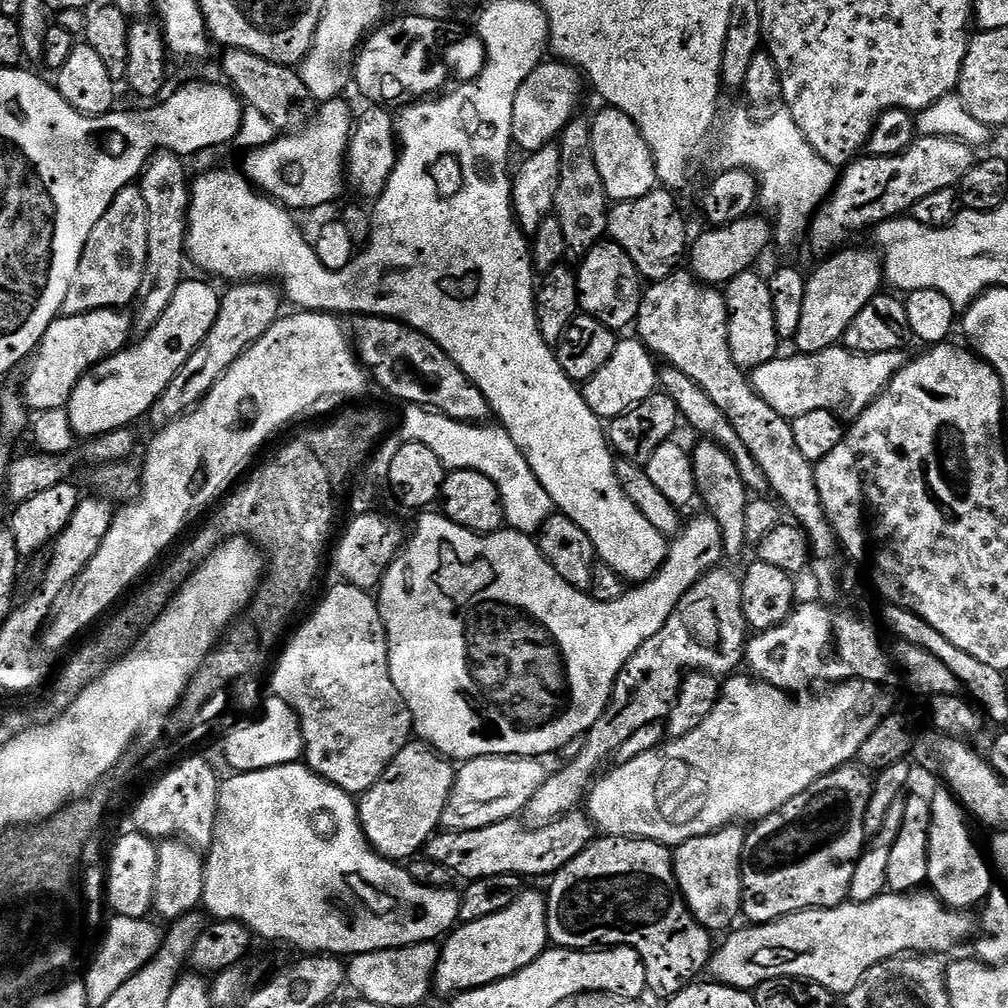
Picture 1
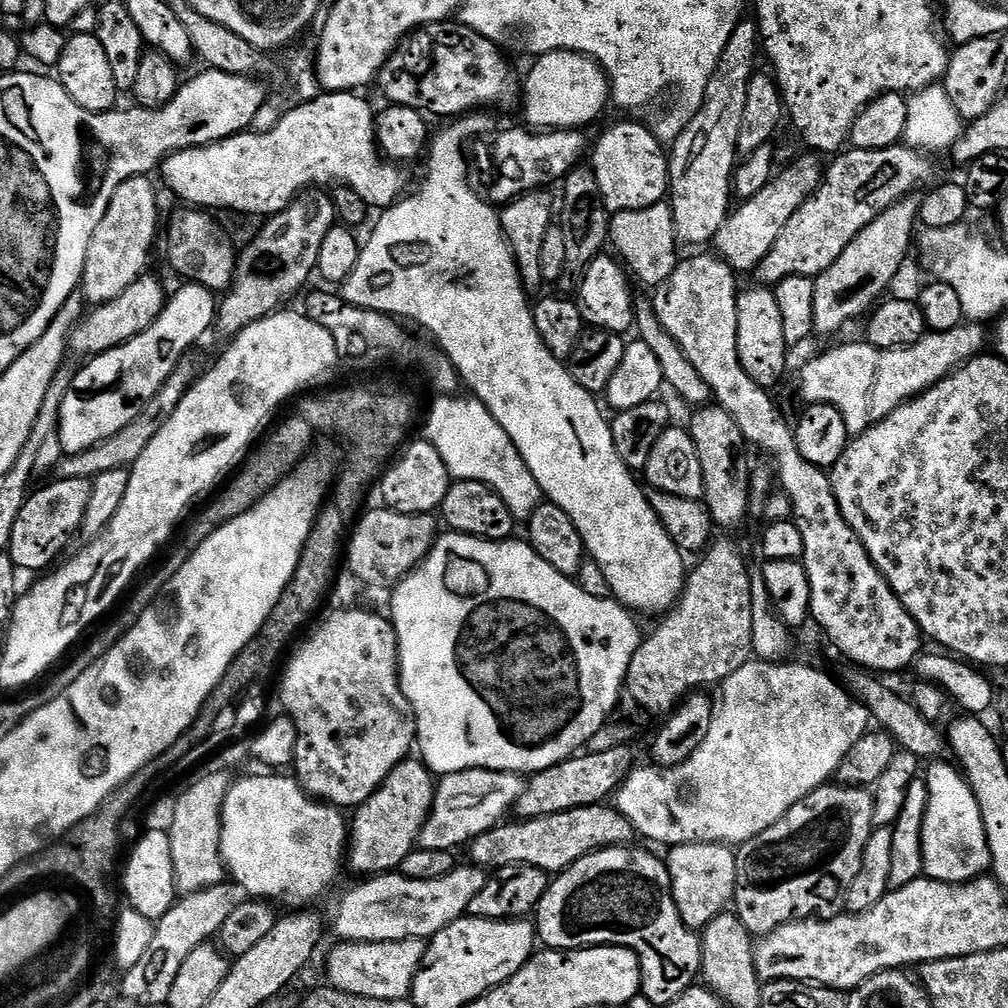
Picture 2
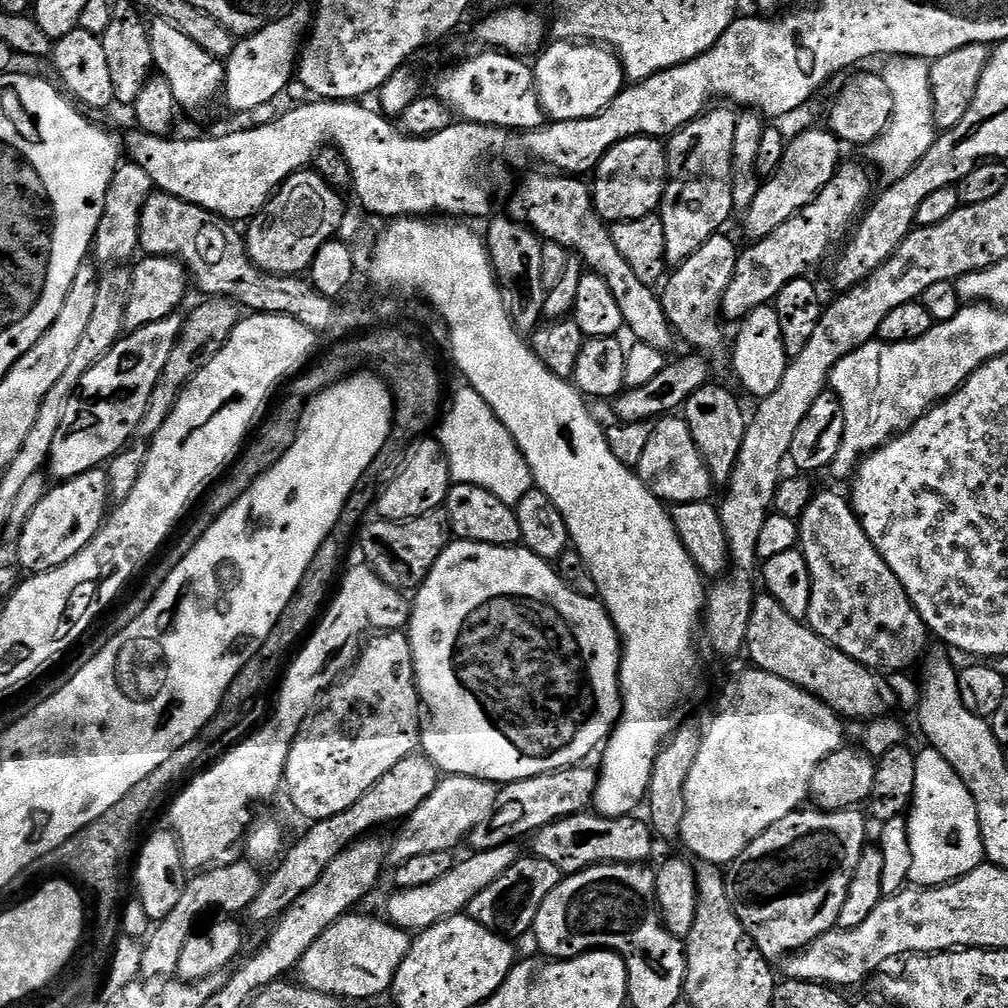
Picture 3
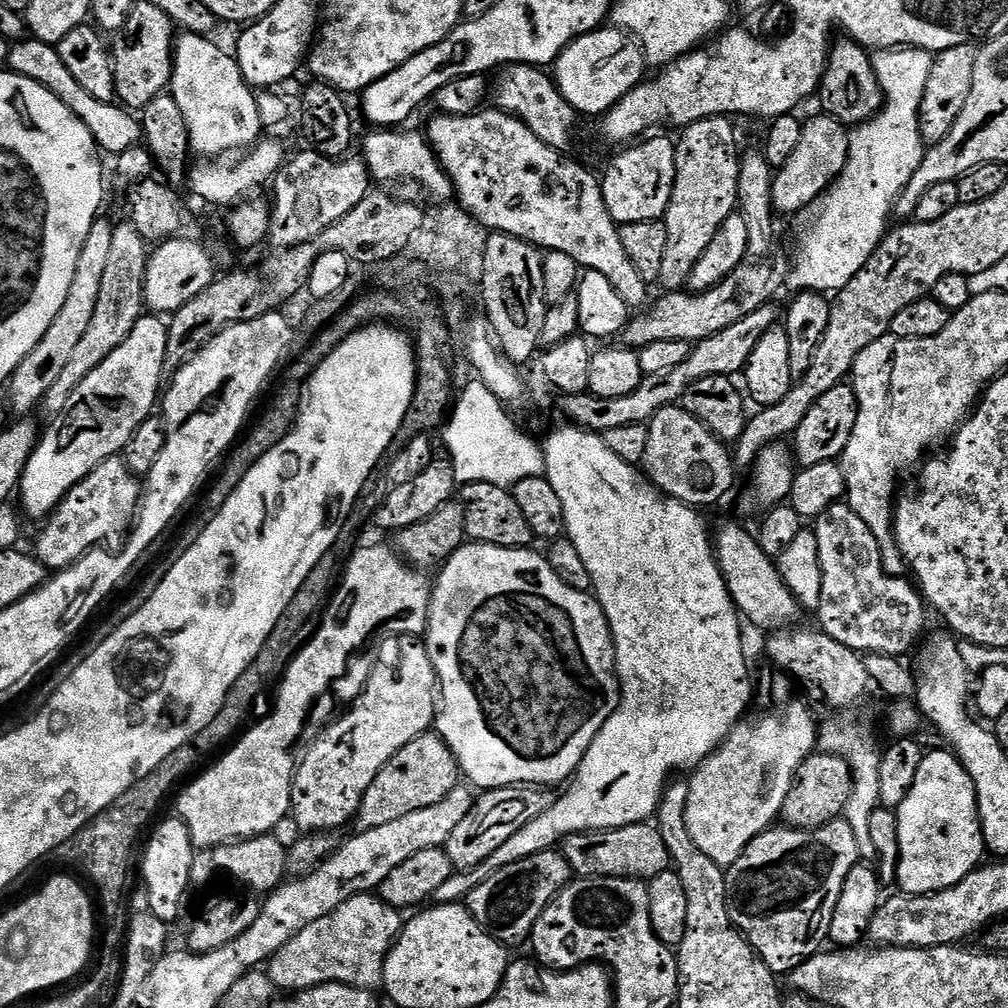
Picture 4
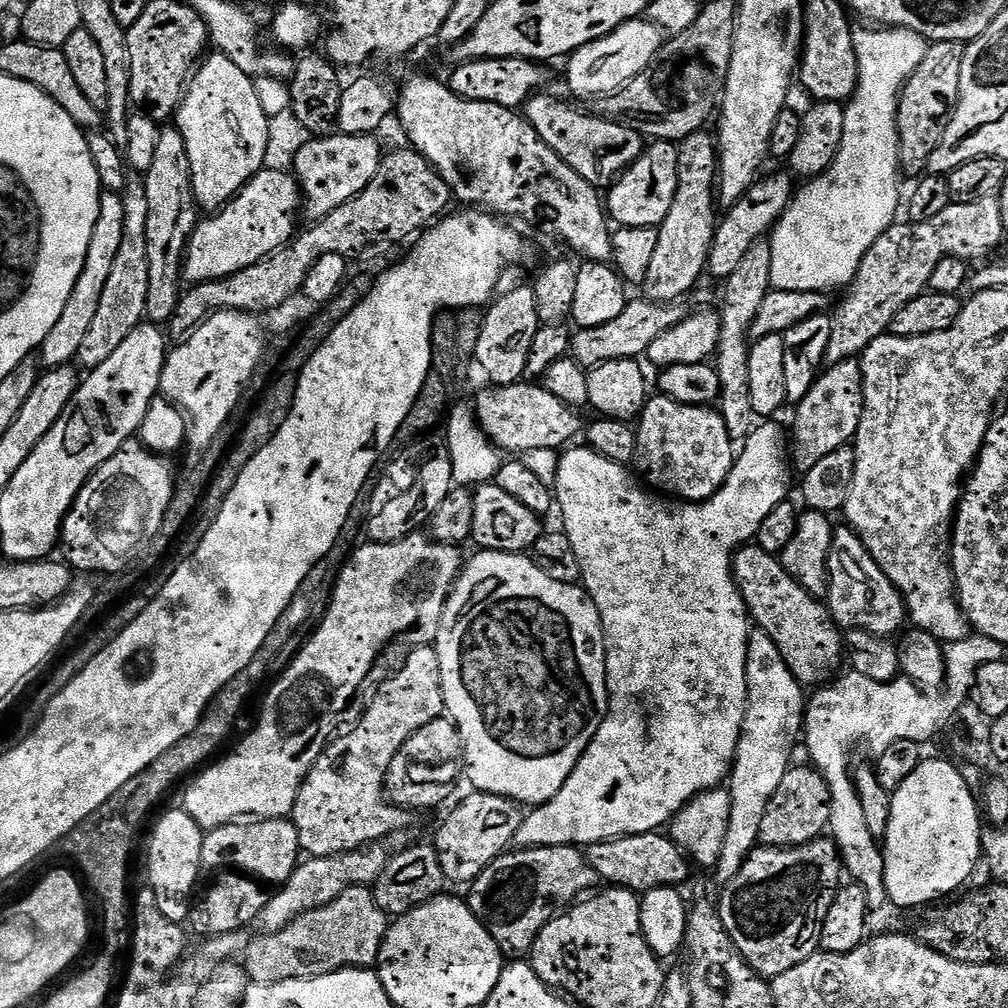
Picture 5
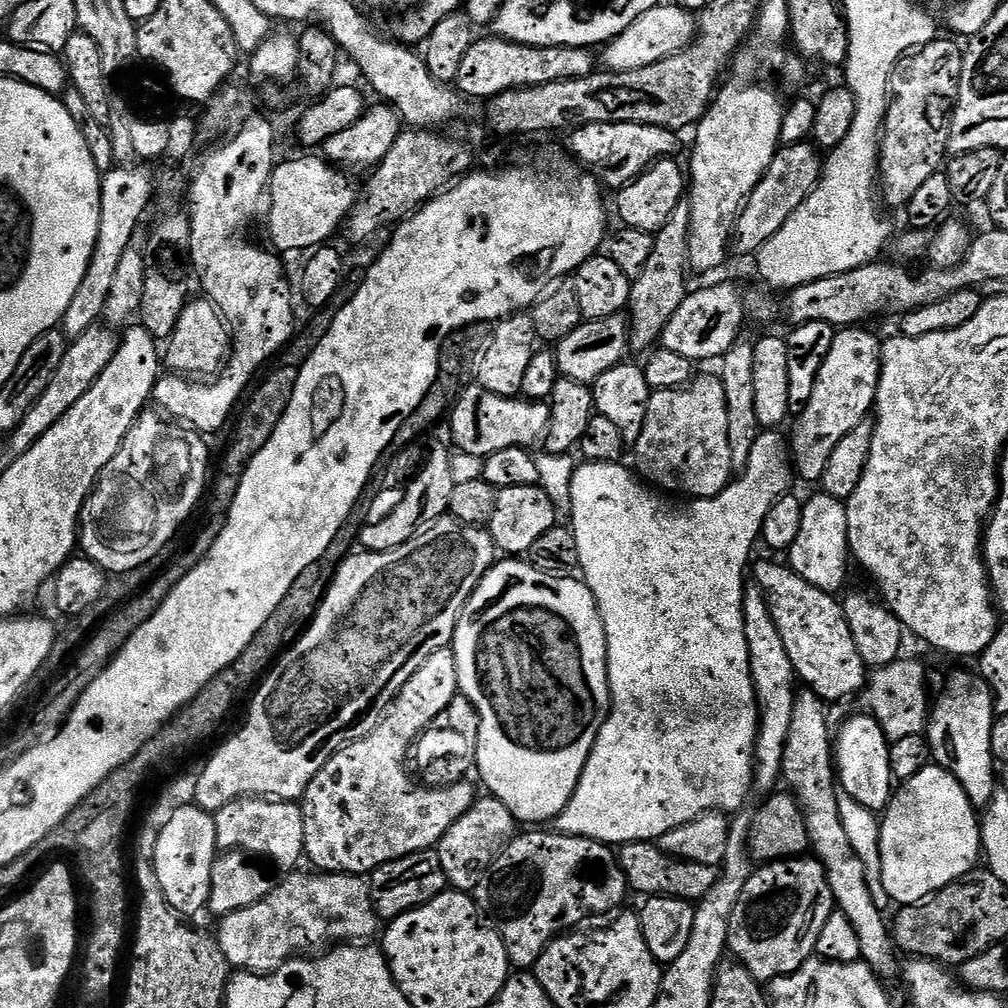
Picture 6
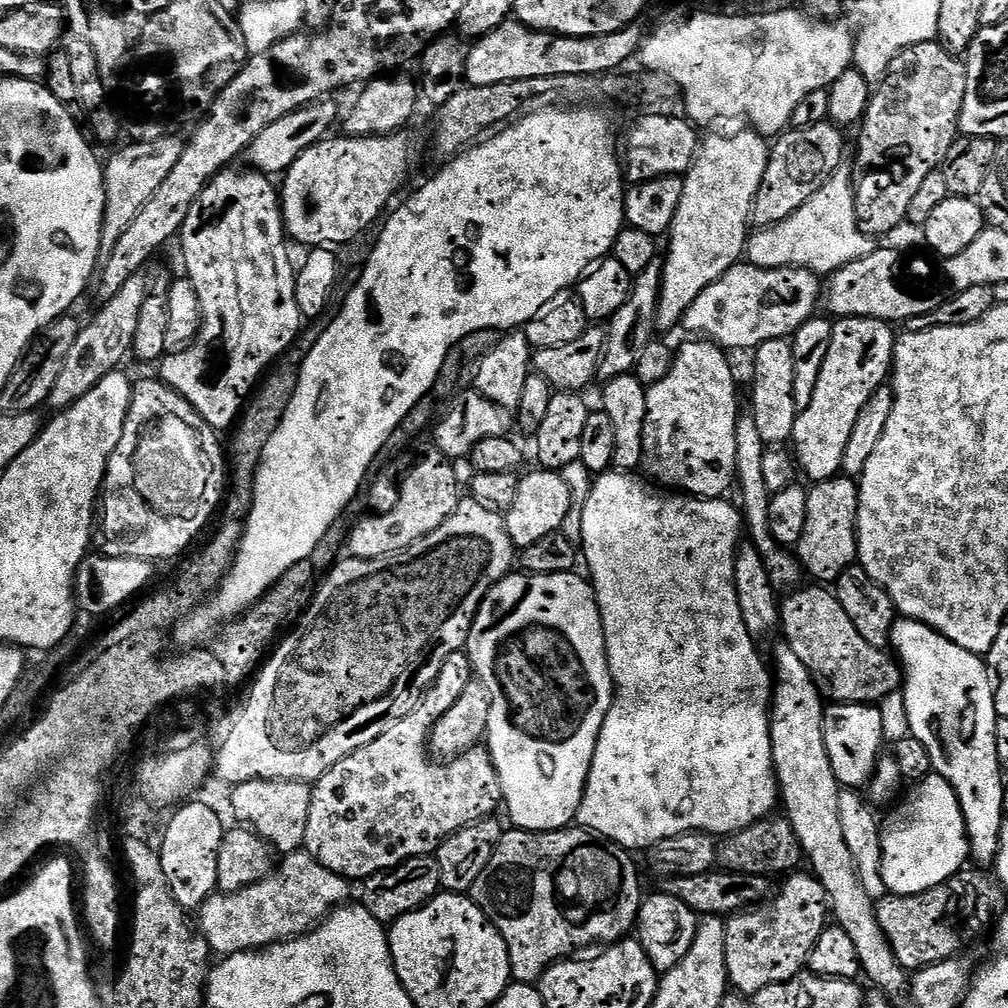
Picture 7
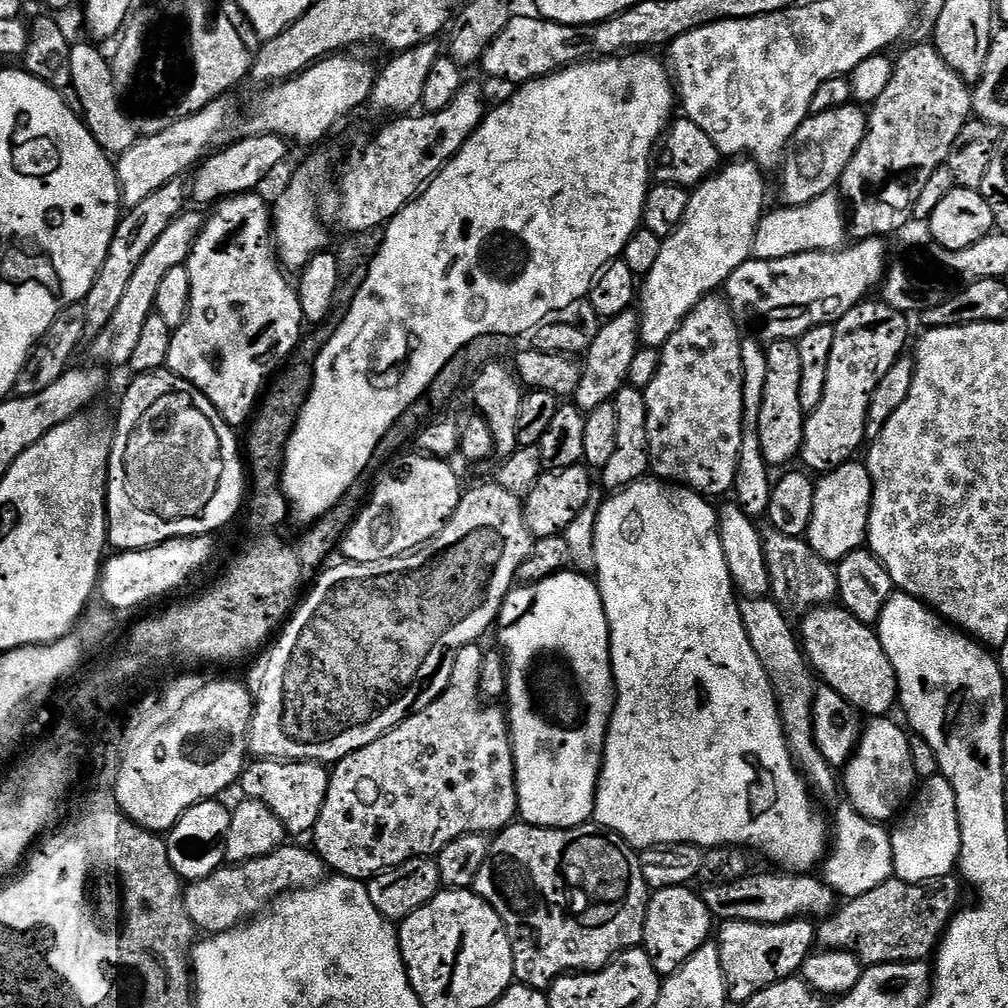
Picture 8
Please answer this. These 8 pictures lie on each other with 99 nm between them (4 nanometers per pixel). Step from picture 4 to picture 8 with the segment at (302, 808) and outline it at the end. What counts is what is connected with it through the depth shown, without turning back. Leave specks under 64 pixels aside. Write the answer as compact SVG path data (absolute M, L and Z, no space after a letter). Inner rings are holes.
M475 643L456 649L450 682L444 693L438 698L434 698L434 702L430 702L430 706L426 706L426 710L408 716L398 727L384 733L382 738L370 742L370 746L362 746L362 750L336 761L330 772L328 793L326 794L326 802L322 806L322 814L318 814L316 827L310 833L310 839L313 840L311 843L314 845L316 855L324 861L333 873L349 876L352 880L367 882L377 872L384 872L386 869L398 866L415 856L435 857L447 844L454 842L454 838L462 838L466 834L474 834L475 832L485 834L502 832L517 819L520 803L516 793L516 767L512 754L512 732L508 729L508 717L503 707L489 706L487 703L480 701L482 658L486 654L485 649L480 649L480 647L479 643Z

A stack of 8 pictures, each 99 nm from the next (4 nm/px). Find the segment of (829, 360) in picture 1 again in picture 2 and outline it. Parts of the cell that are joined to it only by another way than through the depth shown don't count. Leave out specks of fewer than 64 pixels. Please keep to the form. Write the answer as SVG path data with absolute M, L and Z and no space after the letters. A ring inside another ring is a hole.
M965 322L954 330L945 332L928 332L918 342L905 348L876 348L873 344L844 344L841 348L832 348L812 360L800 372L800 396L805 405L829 404L842 414L842 422L846 422L849 437L861 436L868 428L885 420L898 406L902 406L915 396L921 396L927 388L932 388L939 380L944 380L955 372L961 364L967 364L974 356L985 351L984 332L979 323Z

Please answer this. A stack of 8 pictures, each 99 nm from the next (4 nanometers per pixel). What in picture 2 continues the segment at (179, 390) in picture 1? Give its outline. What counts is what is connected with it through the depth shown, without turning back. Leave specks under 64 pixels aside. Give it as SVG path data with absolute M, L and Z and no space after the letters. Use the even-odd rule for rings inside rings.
M312 190L292 201L292 205L285 212L279 212L277 216L267 217L263 221L264 229L248 244L248 249L239 253L236 261L236 273L232 280L230 291L218 304L218 311L214 321L215 331L220 331L225 338L237 336L246 326L266 318L271 312L281 311L284 304L311 276L316 272L318 262L318 250L322 250L322 242L326 234L337 227L338 219L331 195L324 196L320 190Z

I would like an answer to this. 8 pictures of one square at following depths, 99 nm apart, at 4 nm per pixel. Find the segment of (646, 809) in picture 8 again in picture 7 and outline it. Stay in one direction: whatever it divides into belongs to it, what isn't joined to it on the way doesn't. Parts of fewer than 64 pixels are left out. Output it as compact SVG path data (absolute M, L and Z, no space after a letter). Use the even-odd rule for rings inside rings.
M609 470L603 474L597 475L592 481L592 489L586 499L582 501L584 508L580 512L580 540L582 545L582 560L588 563L587 575L590 577L590 583L596 590L596 601L600 607L600 617L602 618L602 626L604 627L604 641L606 642L606 650L608 651L608 665L612 668L612 679L614 681L614 695L612 697L612 705L606 714L606 722L602 722L602 730L598 738L598 746L594 750L594 758L590 766L590 774L588 781L584 787L584 797L580 803L580 808L576 812L575 823L581 828L588 829L589 832L597 832L599 836L604 836L608 840L614 841L616 844L621 844L626 849L647 850L652 845L669 840L675 836L680 836L684 832L707 832L710 836L723 838L732 832L742 830L746 826L750 826L754 822L764 819L766 816L773 815L775 806L778 804L778 785L776 783L776 771L772 765L772 747L770 746L770 697L772 694L773 677L770 675L770 668L760 661L760 656L756 653L757 641L746 630L746 622L742 622L742 610L738 606L738 594L734 590L734 570L736 569L736 554L738 545L741 543L740 532L742 536L742 512L739 507L736 508L732 504L727 504L727 499L717 498L714 500L706 500L703 498L693 498L687 494L664 494L668 496L660 497L658 493L651 492L650 489L644 488L645 481L643 479L635 480L637 477L632 474L625 474L615 470Z

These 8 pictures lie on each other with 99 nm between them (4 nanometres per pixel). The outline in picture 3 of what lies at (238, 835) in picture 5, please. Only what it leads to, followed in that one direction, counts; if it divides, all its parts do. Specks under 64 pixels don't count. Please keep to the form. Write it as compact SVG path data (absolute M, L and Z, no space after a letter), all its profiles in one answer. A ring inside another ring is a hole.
M237 858L233 864L218 864L197 871L193 875L196 877L193 880L191 877L185 883L182 898L178 898L178 906L174 906L174 910L170 910L170 914L166 914L166 918L151 929L143 945L141 973L145 977L171 977L178 966L178 954L182 954L182 946L186 946L186 942L194 935L196 919L211 908L221 908L224 911L221 913L224 914L243 914L250 906L250 902L258 898L264 885L265 877L262 872L260 876L259 871L261 872L261 869L255 863L244 858Z

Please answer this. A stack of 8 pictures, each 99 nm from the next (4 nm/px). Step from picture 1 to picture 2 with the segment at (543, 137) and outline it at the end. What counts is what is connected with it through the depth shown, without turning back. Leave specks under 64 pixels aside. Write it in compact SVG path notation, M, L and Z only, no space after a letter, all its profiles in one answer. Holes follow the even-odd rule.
M551 52L539 57L536 65L525 75L522 80L522 105L524 104L524 116L527 123L536 130L555 130L558 128L587 129L587 124L592 124L604 112L604 107L610 104L610 85L608 76L603 68L591 60L589 56L583 56L577 52Z

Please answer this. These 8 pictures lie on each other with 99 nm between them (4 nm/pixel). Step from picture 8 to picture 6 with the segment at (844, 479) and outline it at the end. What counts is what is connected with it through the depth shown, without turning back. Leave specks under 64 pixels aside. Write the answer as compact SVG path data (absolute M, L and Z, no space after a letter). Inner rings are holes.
M817 494L803 501L802 526L794 546L786 553L787 563L793 572L823 592L839 593L848 576L850 553L848 550L848 510L845 501Z

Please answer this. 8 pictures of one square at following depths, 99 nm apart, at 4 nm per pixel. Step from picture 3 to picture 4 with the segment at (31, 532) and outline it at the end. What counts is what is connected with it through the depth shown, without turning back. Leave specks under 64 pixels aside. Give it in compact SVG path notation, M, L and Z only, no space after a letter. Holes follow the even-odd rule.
M123 459L104 460L82 482L61 498L60 504L43 521L34 555L53 573L76 564L103 540L127 537L142 499L141 481L124 465Z

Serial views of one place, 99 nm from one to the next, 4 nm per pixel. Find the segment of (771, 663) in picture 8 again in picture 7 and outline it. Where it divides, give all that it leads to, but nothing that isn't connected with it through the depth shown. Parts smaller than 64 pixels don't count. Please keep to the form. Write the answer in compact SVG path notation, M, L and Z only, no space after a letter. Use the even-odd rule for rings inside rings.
M786 642L772 652L771 663L774 665L774 683L770 697L770 746L772 747L772 765L776 771L776 783L778 785L778 796L782 801L783 815L787 816L794 834L800 843L800 850L806 864L809 864L811 875L826 890L831 915L835 923L850 939L858 950L858 962L860 971L873 984L873 989L879 990L889 998L897 998L910 988L909 973L900 965L882 926L876 917L876 904L866 894L862 882L859 880L854 858L846 844L846 837L842 834L841 815L839 813L839 796L842 793L838 778L834 778L834 766L830 766L830 754L826 754L826 738L822 734L824 725L824 710L826 701L820 695L820 688L814 682L806 662L794 654L794 650Z

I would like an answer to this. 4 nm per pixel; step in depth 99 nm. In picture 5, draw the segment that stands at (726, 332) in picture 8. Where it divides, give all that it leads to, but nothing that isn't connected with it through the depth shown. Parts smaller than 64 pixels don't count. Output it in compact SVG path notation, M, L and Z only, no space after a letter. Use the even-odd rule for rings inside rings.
M656 394L644 405L635 429L638 438L635 471L657 493L669 492L672 495L669 497L684 502L703 502L726 482L734 463L734 442L715 407L690 406Z

